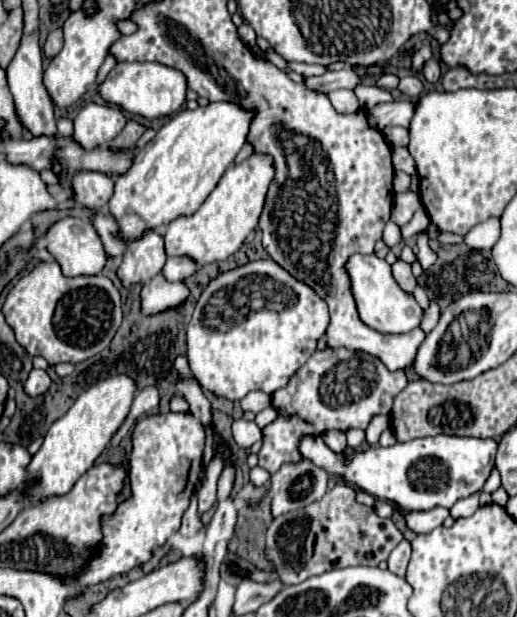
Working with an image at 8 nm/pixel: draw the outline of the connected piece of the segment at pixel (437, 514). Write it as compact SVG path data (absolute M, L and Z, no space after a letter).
M393 505L393 509L403 515L407 527L415 533L431 533L449 517L449 509L443 507L433 507L429 511L405 511L399 505Z

